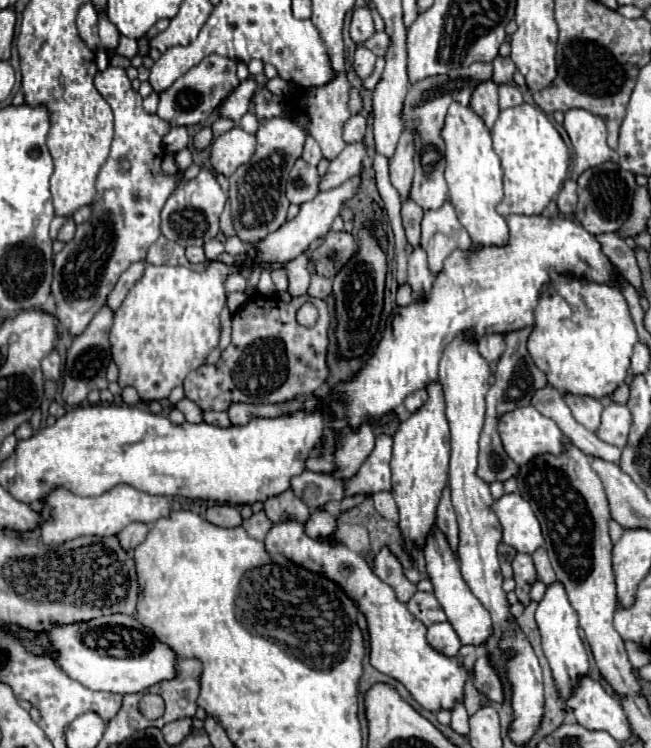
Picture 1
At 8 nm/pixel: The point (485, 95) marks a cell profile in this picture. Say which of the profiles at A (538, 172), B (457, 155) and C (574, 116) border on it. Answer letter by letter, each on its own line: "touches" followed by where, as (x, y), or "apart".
A: touches (495, 120)
B: touches (480, 117)
C: apart

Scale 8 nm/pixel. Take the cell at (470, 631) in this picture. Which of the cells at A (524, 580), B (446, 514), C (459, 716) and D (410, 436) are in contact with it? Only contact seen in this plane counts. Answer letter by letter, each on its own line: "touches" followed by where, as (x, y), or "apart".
A: apart
B: touches (445, 536)
C: apart
D: touches (427, 535)

